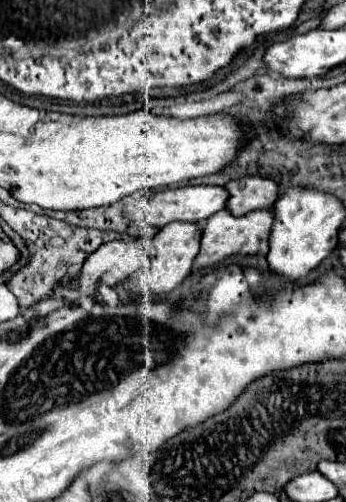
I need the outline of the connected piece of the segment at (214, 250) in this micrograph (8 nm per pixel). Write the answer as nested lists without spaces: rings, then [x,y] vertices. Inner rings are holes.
[[[221,209],[211,215],[203,229],[201,251],[195,259],[197,269],[211,269],[223,265],[231,255],[267,255],[269,251],[269,235],[273,225],[273,211],[271,209],[257,209],[249,211],[247,215],[235,217],[229,209]]]

